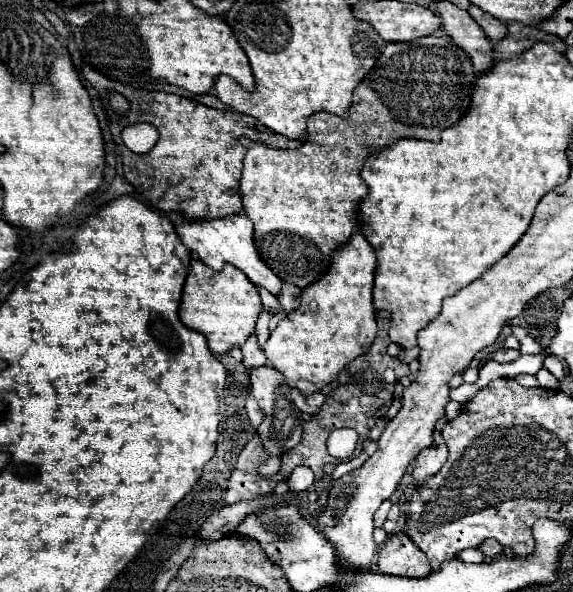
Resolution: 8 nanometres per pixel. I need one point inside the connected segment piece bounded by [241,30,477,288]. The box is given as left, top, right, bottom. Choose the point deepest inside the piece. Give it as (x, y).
(303, 202)

